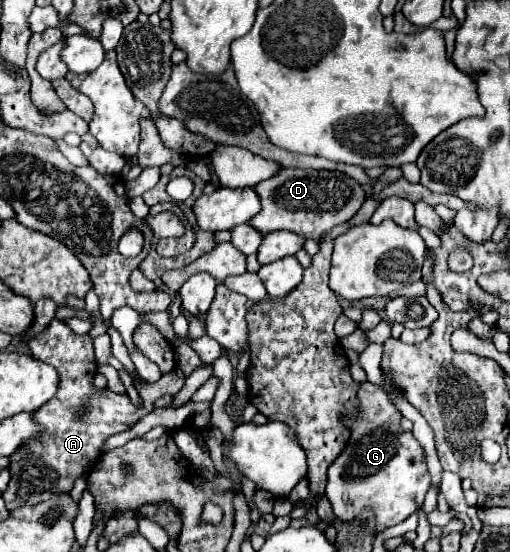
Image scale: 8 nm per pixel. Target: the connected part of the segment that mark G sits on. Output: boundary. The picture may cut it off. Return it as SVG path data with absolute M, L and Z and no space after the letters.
M381 368L381 386L365 382L359 386L357 400L359 408L355 416L341 414L339 422L349 430L345 450L329 466L325 494L333 506L333 512L343 520L353 520L361 510L371 508L377 514L377 532L395 526L411 516L421 504L429 490L431 478L427 472L425 452L419 440L401 428L401 412L391 402L389 388L401 392L393 382L393 372Z

